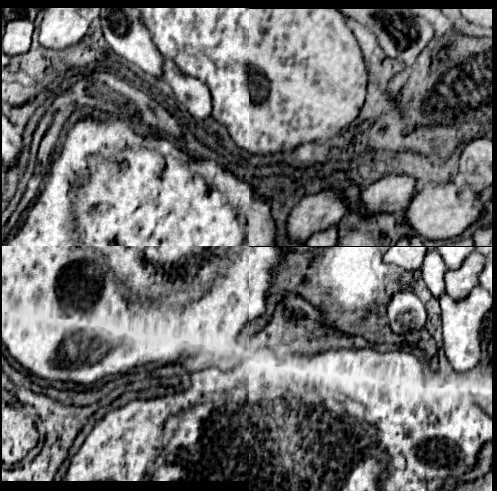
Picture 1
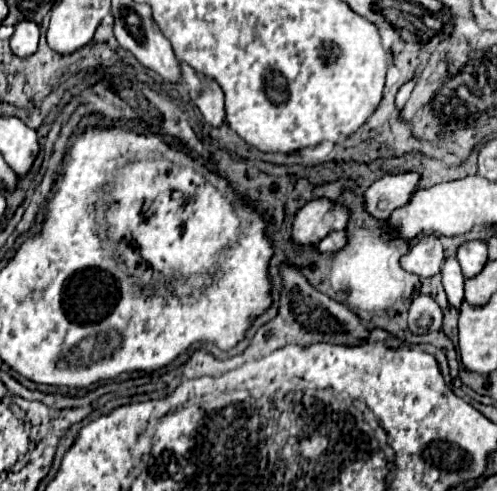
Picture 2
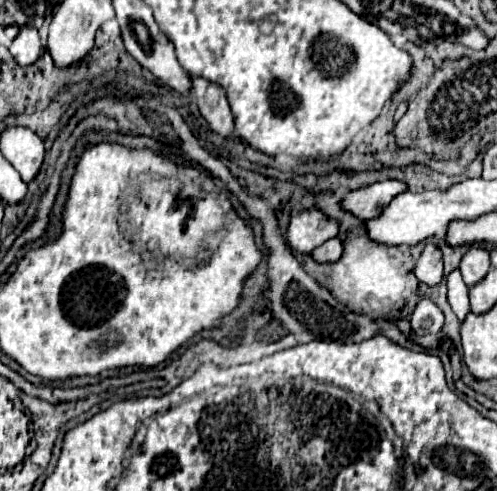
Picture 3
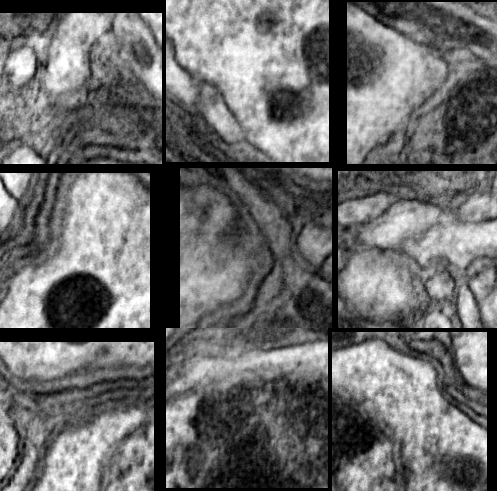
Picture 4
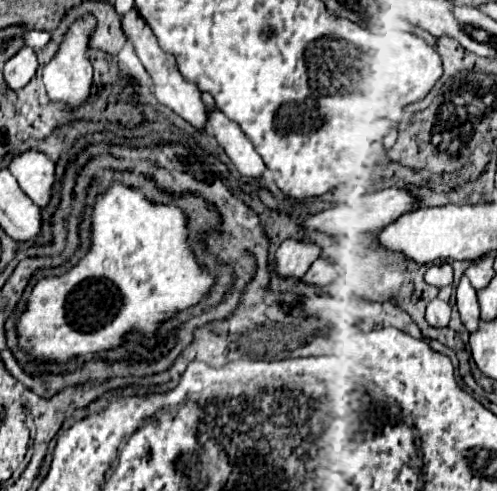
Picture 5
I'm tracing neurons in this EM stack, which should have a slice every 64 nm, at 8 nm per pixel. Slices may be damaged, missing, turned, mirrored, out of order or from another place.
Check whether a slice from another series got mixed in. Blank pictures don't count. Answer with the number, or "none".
none

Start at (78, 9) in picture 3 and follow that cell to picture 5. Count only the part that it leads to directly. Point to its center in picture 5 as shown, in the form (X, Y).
(68, 78)

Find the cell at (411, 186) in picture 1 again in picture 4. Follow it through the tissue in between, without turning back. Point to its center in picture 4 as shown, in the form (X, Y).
(354, 213)

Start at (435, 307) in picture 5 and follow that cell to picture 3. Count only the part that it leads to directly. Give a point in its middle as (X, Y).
(428, 319)

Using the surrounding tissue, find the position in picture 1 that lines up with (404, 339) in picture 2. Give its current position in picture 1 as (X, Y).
(389, 339)

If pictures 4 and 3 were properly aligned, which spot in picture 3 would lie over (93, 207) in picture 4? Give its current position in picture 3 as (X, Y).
(110, 198)

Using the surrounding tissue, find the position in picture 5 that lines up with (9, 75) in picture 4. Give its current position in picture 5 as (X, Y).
(11, 71)

